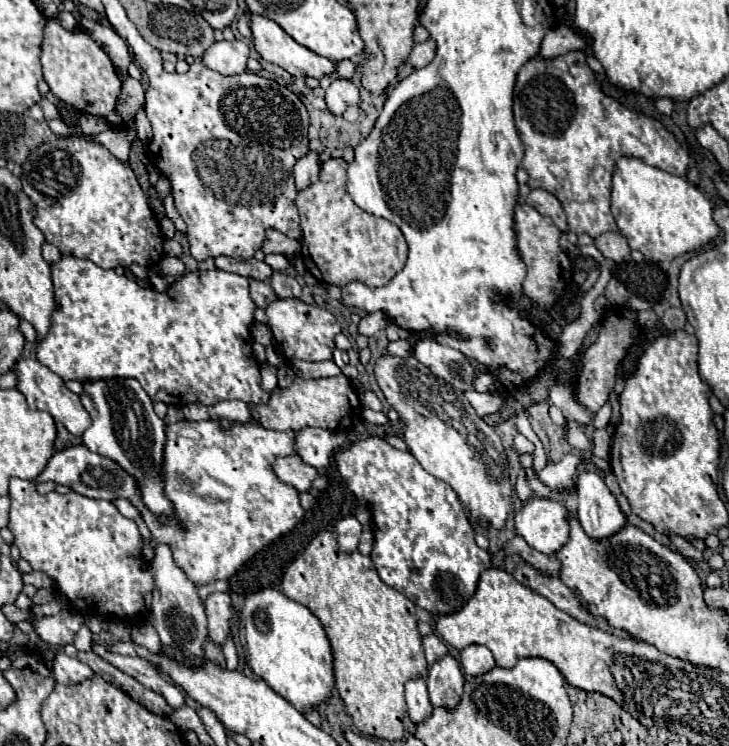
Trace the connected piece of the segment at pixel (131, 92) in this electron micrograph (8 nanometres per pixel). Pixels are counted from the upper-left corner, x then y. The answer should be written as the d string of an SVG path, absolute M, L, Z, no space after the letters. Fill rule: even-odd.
M128 78L122 84L122 92L118 96L118 116L122 116L122 120L132 120L134 112L140 110L144 106L144 90L140 86L138 80Z

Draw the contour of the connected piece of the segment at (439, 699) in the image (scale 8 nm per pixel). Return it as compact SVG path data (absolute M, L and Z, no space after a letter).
M450 654L430 666L426 684L432 706L440 706L440 708L458 706L464 688L464 676L460 672L458 662Z

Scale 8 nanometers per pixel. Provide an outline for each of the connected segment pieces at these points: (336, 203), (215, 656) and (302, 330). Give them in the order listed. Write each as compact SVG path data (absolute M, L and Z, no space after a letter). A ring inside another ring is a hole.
M330 158L322 164L318 182L298 192L296 208L302 226L300 256L306 270L320 282L344 286L358 280L370 288L384 286L404 266L408 246L396 224L372 216L354 204L346 190L346 168L344 158Z
M206 640L206 644L204 644L204 656L208 658L208 660L214 660L214 664L224 664L224 654L222 654L222 648L220 646L216 646L212 640Z
M282 298L282 300L274 300L268 306L266 316L268 316L268 328L272 330L272 336L274 336L274 348L278 350L278 354L282 354L288 360L292 358L308 360L308 362L332 360L332 352L336 348L334 336L342 328L336 316L330 314L328 310L306 304L300 298Z

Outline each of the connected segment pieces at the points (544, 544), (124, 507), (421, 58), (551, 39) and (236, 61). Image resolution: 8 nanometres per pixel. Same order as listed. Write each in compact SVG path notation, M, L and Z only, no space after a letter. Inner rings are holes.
M532 498L516 512L516 532L542 554L554 554L568 542L570 512L548 498Z
M118 499L114 501L114 504L124 517L132 520L140 517L140 513L134 508L130 501L126 499Z
M428 38L428 40L420 42L420 44L414 44L408 58L410 58L410 64L414 68L424 68L434 60L434 54L436 54L436 42L432 38Z
M560 26L546 32L538 56L542 56L544 60L550 60L570 50L584 50L584 48L586 48L586 40L582 36L574 34L568 26Z
M232 40L232 42L214 42L202 56L202 62L206 68L216 70L220 74L232 76L232 74L242 74L246 70L246 60L248 60L250 48L246 42Z

